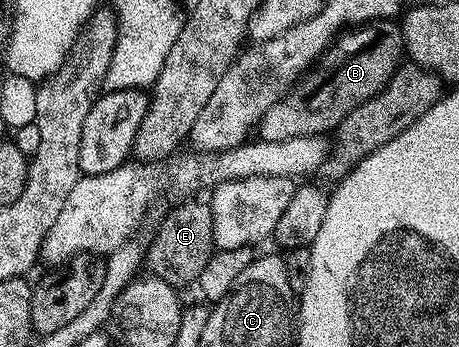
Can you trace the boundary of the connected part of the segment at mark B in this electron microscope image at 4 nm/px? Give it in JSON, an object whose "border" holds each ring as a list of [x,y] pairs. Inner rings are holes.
{"border":[[[376,21],[344,30],[334,44],[315,60],[301,81],[283,98],[277,100],[265,113],[265,117],[261,117],[257,128],[258,138],[265,141],[285,141],[289,137],[327,135],[334,132],[339,122],[349,113],[353,113],[357,105],[369,101],[369,97],[376,95],[390,81],[395,70],[401,66],[404,55],[403,36],[398,22]]]}

